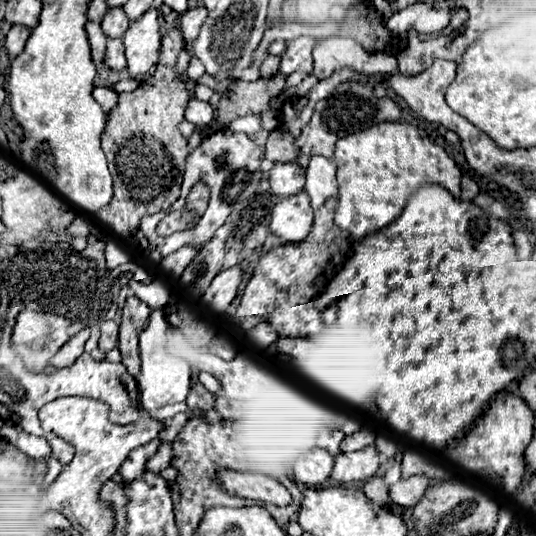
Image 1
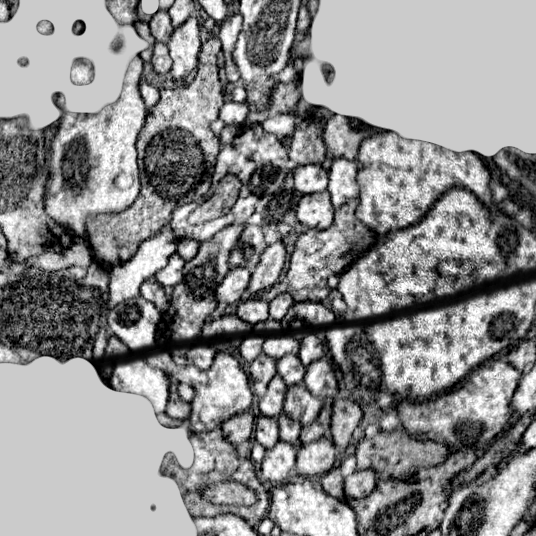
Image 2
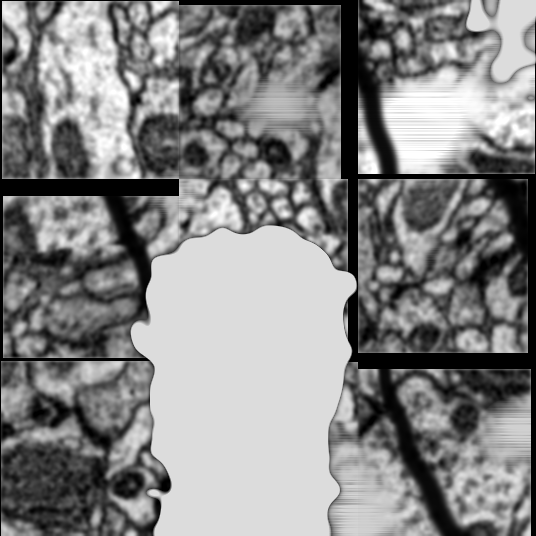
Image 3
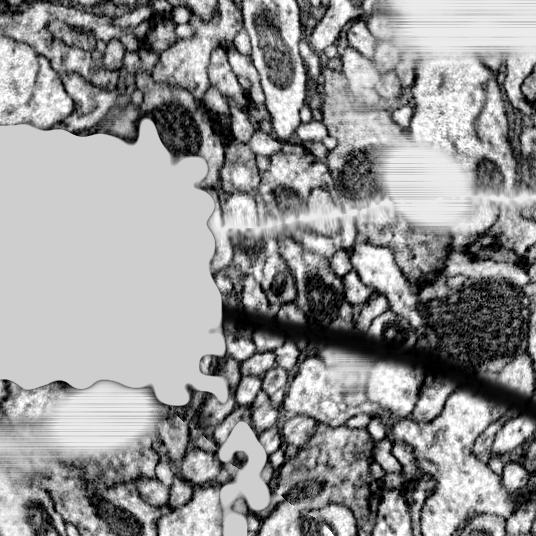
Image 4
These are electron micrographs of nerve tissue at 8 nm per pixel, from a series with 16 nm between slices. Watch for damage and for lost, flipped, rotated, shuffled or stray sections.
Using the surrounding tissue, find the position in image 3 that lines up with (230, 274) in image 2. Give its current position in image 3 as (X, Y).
(204, 90)

